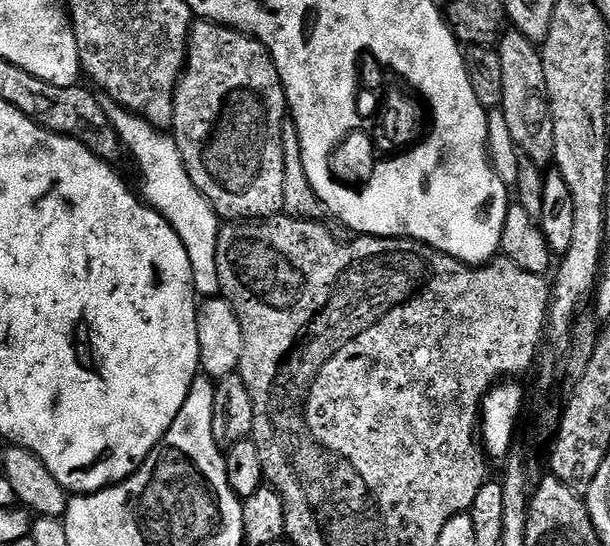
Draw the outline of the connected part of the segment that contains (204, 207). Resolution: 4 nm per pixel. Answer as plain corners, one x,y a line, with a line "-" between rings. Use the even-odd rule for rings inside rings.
118,103
106,106
113,127
119,132
119,139
124,150
135,156
139,164
139,173
143,176
142,196
151,208
157,210
177,231
185,251
189,251
189,261
194,269
195,289
198,296
210,299
220,292
217,254
211,257
211,241
219,241
221,220
205,195
193,185
185,171
185,163
175,145
175,138
151,125
144,117
123,108

